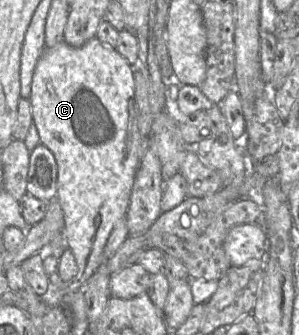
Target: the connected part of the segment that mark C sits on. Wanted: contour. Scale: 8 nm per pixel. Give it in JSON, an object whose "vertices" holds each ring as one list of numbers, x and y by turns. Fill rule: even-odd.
{"vertices":[[94,37,81,47,72,47,64,41,59,42,53,47,45,47,33,73,31,95,29,99,32,108,32,119,33,124,38,130,41,144,46,146,53,153,57,163,56,198,64,213,65,226,63,229,63,237,65,239,65,246,72,252,78,267,77,276,72,281,87,282,104,262,103,251,107,240,116,223,126,217,129,208,133,185,139,169,140,129,138,124,138,105,135,94,134,70,135,68,132,67,116,49,104,45]]}

